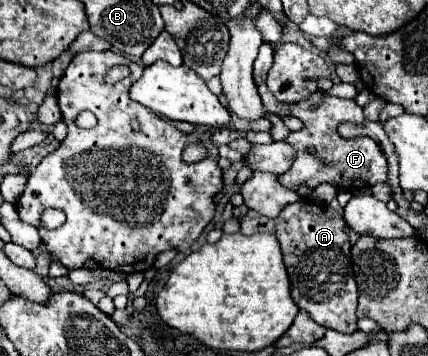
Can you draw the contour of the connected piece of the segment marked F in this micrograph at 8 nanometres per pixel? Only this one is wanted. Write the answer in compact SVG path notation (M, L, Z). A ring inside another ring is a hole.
M263 43L259 49L259 57L253 63L253 79L255 79L255 85L259 87L259 95L261 95L265 109L275 115L295 115L297 119L303 121L303 129L289 133L285 137L285 141L289 145L293 145L293 149L295 149L295 161L287 173L277 175L277 181L281 181L283 187L289 187L293 191L297 191L301 185L315 189L321 183L329 183L337 189L343 187L347 191L359 191L359 189L365 189L365 187L371 187L377 183L385 183L387 181L387 157L381 151L381 147L369 137L343 139L337 133L337 125L343 121L363 123L365 121L363 109L353 99L339 99L339 97L325 95L321 91L311 93L309 101L299 101L295 105L283 105L279 101L275 101L275 97L271 95L271 91L265 85L267 71L269 71L271 63L273 63L273 47L269 43ZM307 147L313 147L317 153L307 155L305 153Z

